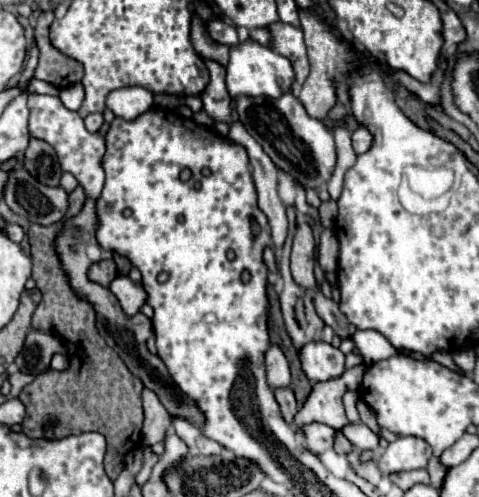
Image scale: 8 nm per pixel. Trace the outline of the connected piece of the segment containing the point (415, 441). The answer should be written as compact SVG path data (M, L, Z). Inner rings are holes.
M404 436L388 444L386 452L378 460L378 468L384 474L428 468L430 458L432 458L432 448L426 440L416 436Z

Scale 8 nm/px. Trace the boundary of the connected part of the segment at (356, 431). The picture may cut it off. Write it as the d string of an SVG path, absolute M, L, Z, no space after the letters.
M348 424L342 428L342 434L362 450L378 450L378 436L366 424Z

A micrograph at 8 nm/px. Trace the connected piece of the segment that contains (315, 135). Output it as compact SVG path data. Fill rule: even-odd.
M290 92L280 100L268 98L236 98L238 120L248 128L254 140L262 146L262 150L272 158L274 166L304 188L320 190L326 188L336 166L336 144L332 132L320 122L312 120L298 98Z

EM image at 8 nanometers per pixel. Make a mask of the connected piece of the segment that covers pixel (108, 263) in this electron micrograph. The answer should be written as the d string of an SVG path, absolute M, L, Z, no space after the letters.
M100 260L100 262L92 264L88 270L88 278L102 286L108 286L114 276L116 276L116 266L112 260Z

